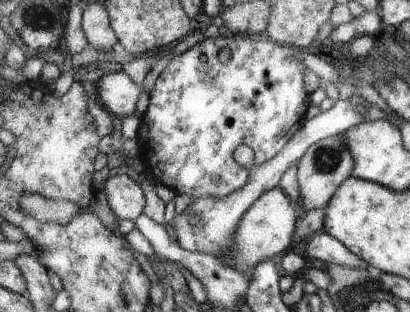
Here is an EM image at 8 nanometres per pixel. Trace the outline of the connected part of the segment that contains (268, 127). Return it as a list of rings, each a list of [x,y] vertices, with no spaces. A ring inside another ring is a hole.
[[[223,31],[216,38],[203,38],[192,48],[188,48],[182,54],[176,55],[168,66],[163,65],[163,70],[156,80],[155,87],[151,90],[149,104],[139,120],[139,128],[135,134],[139,148],[137,156],[142,160],[146,174],[151,176],[156,185],[162,184],[176,195],[186,194],[186,196],[193,197],[213,196],[222,198],[244,188],[252,180],[252,174],[266,162],[272,161],[289,144],[293,134],[296,134],[302,128],[302,125],[305,124],[304,114],[306,114],[306,108],[308,108],[309,94],[306,92],[304,84],[304,70],[308,70],[308,68],[306,68],[301,57],[296,55],[296,48],[280,45],[265,34],[242,36]],[[224,49],[228,49],[231,52],[231,57],[226,63],[222,63],[219,60],[219,54]],[[241,144],[248,146],[254,151],[252,169],[244,168],[234,159],[234,150]]]

